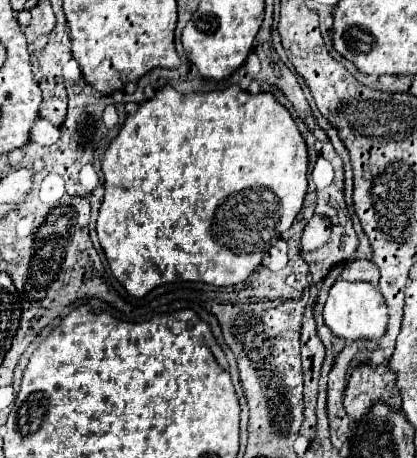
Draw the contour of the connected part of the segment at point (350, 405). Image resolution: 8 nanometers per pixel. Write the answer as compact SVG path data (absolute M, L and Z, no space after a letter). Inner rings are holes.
M359 365L351 375L343 397L347 415L351 419L361 419L375 401L387 401L391 407L401 407L395 379L397 375L393 375L389 365Z

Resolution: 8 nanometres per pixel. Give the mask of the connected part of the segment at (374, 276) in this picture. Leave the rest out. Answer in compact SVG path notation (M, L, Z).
M355 259L355 261L349 261L345 263L343 267L343 273L341 273L343 279L347 281L369 281L369 283L379 283L379 267L369 261L369 259Z

